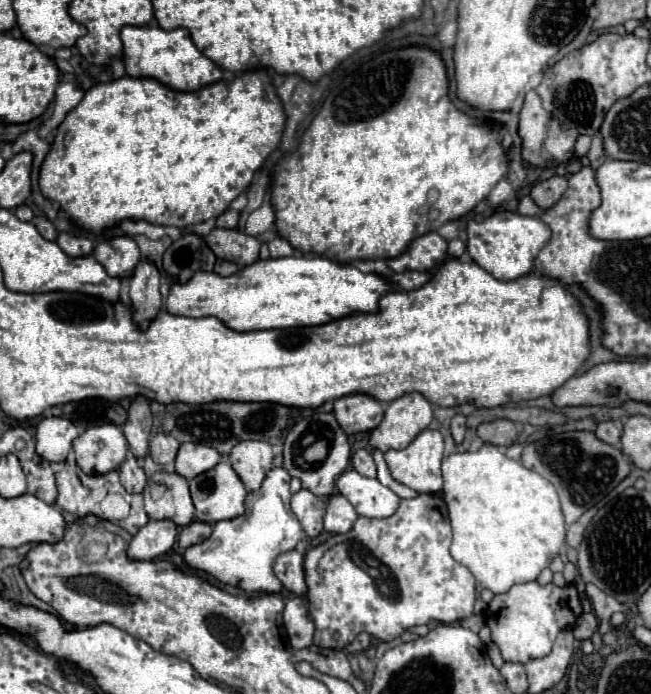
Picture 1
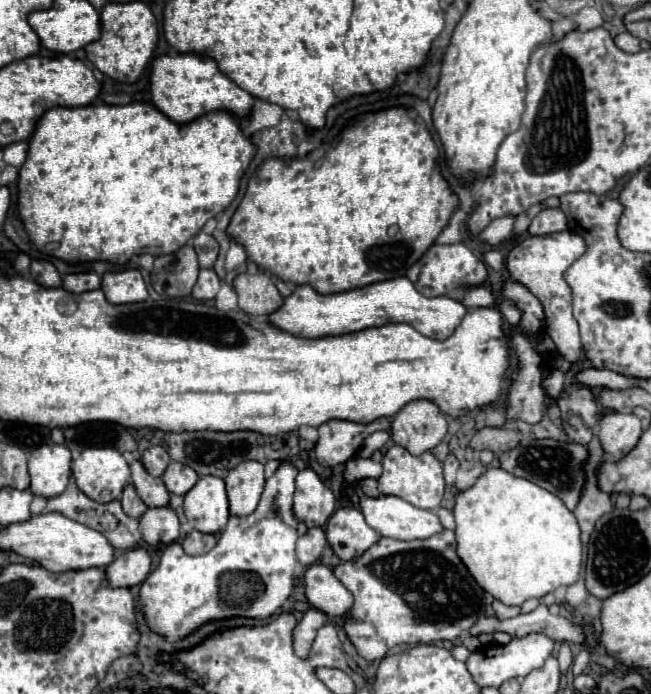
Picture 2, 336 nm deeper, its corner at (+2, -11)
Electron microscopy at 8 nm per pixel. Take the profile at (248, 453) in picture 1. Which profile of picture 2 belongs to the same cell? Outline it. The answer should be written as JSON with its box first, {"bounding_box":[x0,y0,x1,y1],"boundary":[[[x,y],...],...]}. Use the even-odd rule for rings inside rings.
{"bounding_box":[225,460,265,516],"boundary":[[[253,460],[241,462],[241,466],[235,466],[227,474],[225,486],[231,516],[249,516],[257,508],[261,490],[265,486],[263,464]]]}

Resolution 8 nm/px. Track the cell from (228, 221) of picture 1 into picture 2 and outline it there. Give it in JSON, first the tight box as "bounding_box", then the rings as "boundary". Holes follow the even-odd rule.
{"bounding_box":[193,232,219,268],"boundary":[[[199,232],[193,240],[193,248],[197,252],[197,258],[199,258],[199,266],[201,268],[213,268],[215,260],[217,260],[217,254],[219,254],[219,244],[217,240],[211,236],[211,234],[205,234],[205,232]]]}

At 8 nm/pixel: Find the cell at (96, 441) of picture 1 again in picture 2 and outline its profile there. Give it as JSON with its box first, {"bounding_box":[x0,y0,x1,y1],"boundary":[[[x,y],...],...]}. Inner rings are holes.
{"bounding_box":[73,448,129,504],"boundary":[[[87,448],[73,462],[73,476],[83,494],[107,504],[121,496],[129,484],[129,464],[115,448]]]}

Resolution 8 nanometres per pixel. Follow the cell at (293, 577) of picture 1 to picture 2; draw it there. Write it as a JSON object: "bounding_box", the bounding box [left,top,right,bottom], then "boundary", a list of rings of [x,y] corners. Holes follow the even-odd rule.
{"bounding_box":[305,564,353,618],"boundary":[[[313,564],[307,568],[305,594],[317,610],[329,614],[331,618],[343,618],[353,606],[353,594],[337,580],[333,570],[323,564]]]}

